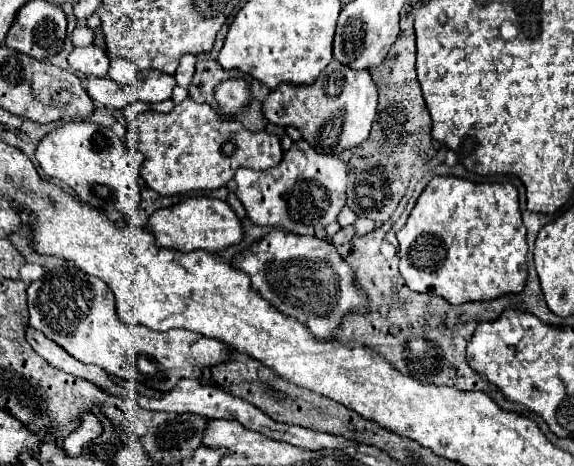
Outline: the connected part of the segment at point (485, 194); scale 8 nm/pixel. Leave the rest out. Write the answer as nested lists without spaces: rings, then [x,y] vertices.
[[[435,176],[421,192],[407,224],[397,232],[399,272],[409,290],[437,294],[449,304],[485,302],[503,294],[517,294],[527,280],[527,242],[519,212],[517,188],[509,182],[469,182],[455,176]]]

